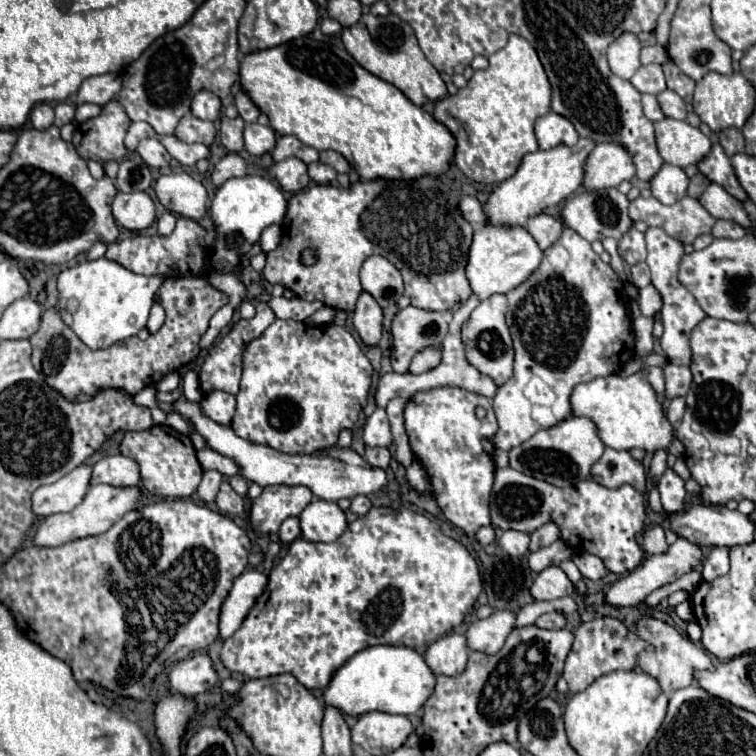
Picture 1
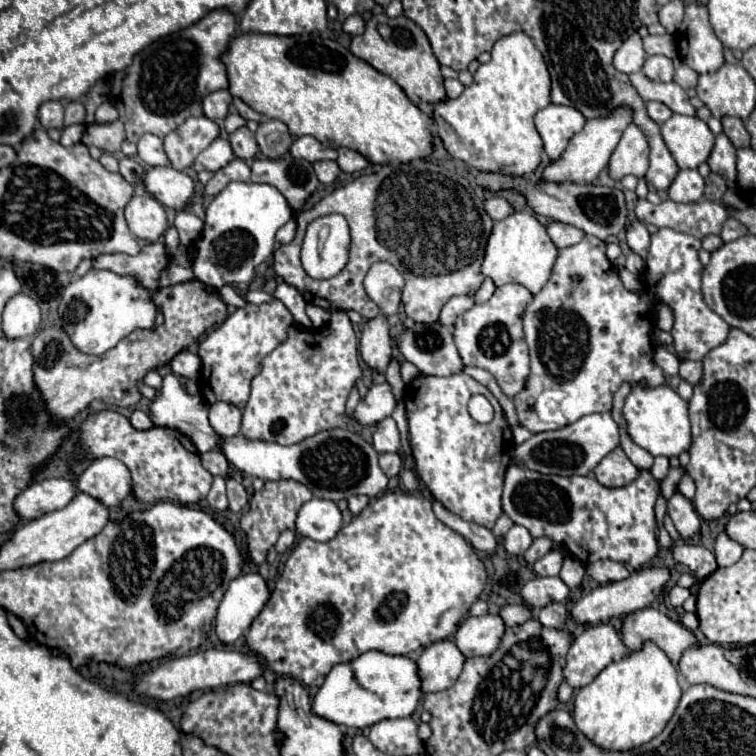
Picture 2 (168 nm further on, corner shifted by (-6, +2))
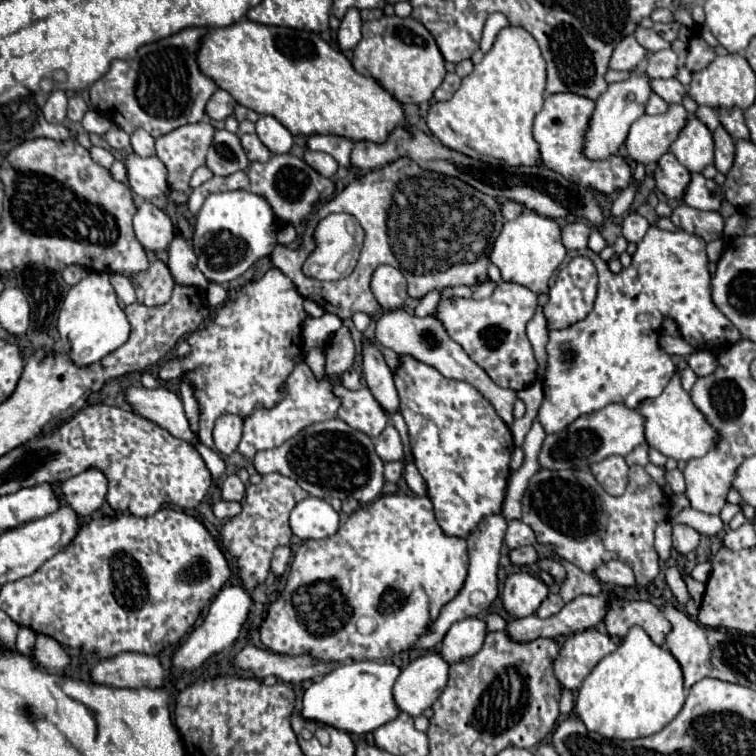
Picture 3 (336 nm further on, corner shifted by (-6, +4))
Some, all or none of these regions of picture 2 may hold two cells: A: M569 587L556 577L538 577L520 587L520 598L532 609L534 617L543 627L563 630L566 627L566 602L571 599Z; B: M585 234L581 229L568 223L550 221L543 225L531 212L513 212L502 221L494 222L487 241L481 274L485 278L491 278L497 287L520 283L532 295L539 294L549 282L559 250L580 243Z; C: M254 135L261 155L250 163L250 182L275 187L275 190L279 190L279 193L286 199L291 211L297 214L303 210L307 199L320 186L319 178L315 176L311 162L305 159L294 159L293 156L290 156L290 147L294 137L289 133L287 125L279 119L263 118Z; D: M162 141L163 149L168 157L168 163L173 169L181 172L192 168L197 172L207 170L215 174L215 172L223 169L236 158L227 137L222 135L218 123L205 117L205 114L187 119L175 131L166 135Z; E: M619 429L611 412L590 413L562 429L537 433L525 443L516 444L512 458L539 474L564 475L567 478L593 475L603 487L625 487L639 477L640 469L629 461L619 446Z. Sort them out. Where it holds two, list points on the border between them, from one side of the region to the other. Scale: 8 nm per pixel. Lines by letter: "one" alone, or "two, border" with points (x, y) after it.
A: two, border (565, 603), (549, 602), (534, 613)
B: two, border (546, 225), (546, 233), (559, 249)
C: two, border (288, 153), (277, 158), (261, 155)
D: two, border (221, 135), (217, 136), (194, 159), (192, 167)
E: two, border (619, 447), (617, 446), (608, 454), (590, 472), (591, 474)

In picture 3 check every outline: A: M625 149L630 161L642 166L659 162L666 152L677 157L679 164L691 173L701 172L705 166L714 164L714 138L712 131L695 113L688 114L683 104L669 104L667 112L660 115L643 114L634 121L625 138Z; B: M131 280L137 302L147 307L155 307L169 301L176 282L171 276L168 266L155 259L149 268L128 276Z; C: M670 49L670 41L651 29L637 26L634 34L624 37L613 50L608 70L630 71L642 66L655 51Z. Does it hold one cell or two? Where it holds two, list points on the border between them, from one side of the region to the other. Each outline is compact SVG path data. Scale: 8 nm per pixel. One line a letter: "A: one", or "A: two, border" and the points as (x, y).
A: two, border (688, 114), (678, 135), (668, 146), (669, 151)
B: one
C: two, border (634, 33), (634, 38), (649, 54)

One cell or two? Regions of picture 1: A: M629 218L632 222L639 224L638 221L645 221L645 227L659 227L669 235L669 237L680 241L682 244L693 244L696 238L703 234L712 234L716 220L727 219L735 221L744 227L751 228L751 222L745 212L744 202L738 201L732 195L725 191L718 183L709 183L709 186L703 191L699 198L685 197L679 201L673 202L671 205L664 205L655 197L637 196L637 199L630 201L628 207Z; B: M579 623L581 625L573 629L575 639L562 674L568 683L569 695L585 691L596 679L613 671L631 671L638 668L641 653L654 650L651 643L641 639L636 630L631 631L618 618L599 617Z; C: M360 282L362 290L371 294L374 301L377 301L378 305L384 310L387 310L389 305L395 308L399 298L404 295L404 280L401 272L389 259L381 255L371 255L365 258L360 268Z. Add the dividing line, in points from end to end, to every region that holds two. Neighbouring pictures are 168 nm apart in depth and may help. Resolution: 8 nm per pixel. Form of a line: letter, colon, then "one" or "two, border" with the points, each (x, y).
A: two, border (698, 198), (698, 202), (715, 220)
B: one
C: one

